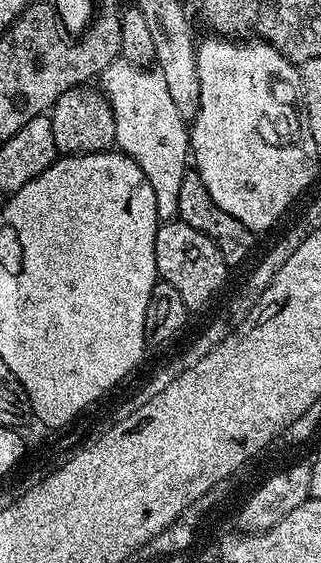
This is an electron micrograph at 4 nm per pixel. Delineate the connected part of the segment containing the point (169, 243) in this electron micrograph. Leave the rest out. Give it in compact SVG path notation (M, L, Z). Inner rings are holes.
M178 218L160 223L155 239L155 271L158 279L169 282L177 294L181 294L181 302L189 310L203 308L223 288L227 280L229 265L221 258L221 250L201 230L193 230L184 220Z

